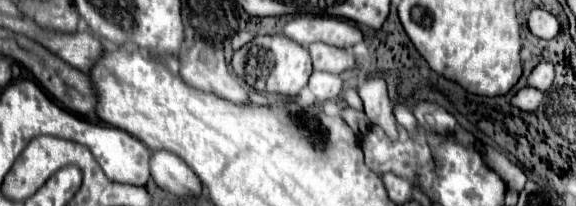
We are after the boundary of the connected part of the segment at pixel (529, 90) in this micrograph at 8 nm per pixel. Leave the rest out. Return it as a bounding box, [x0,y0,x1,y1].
[511,86,545,112]

